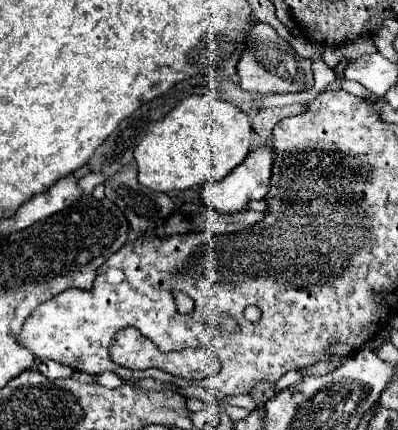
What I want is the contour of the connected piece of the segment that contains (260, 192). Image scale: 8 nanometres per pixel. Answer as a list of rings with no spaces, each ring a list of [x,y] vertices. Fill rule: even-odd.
[[[256,144],[244,162],[228,174],[228,178],[222,178],[220,182],[208,182],[204,186],[204,200],[218,212],[222,214],[234,214],[240,210],[248,208],[250,200],[262,200],[268,192],[270,184],[270,170],[272,170],[272,158],[274,158],[274,148],[270,144]]]

